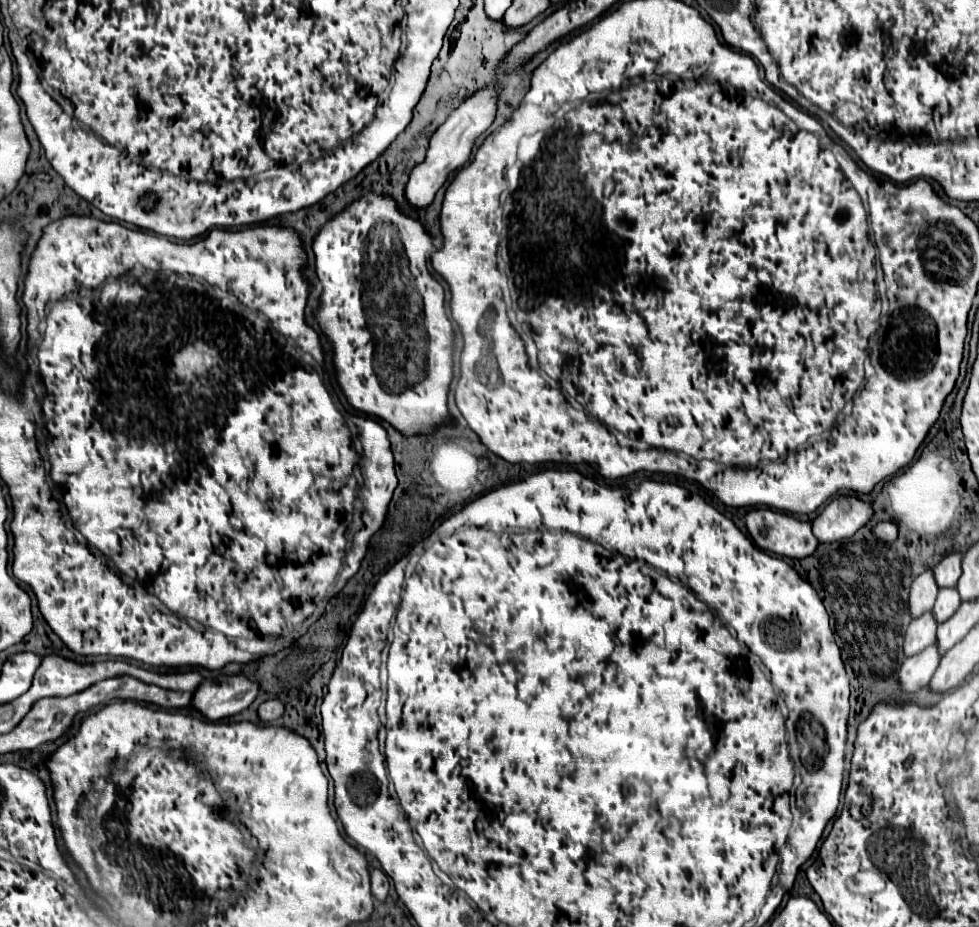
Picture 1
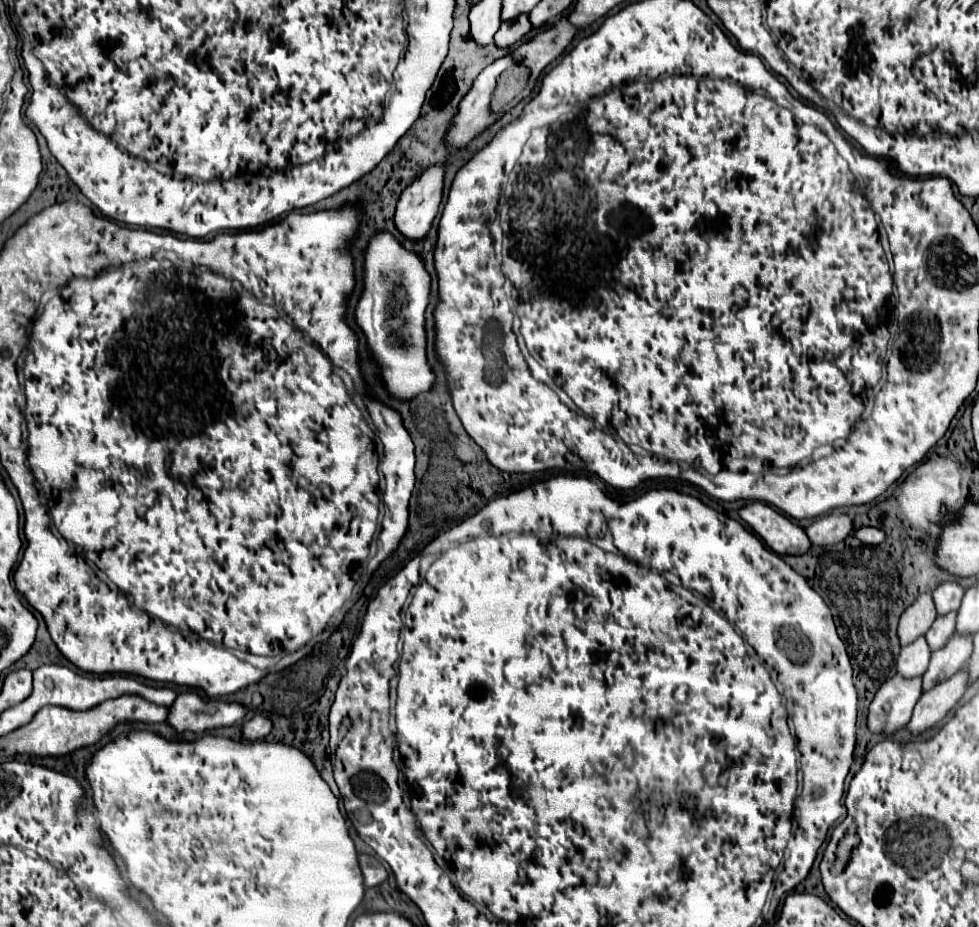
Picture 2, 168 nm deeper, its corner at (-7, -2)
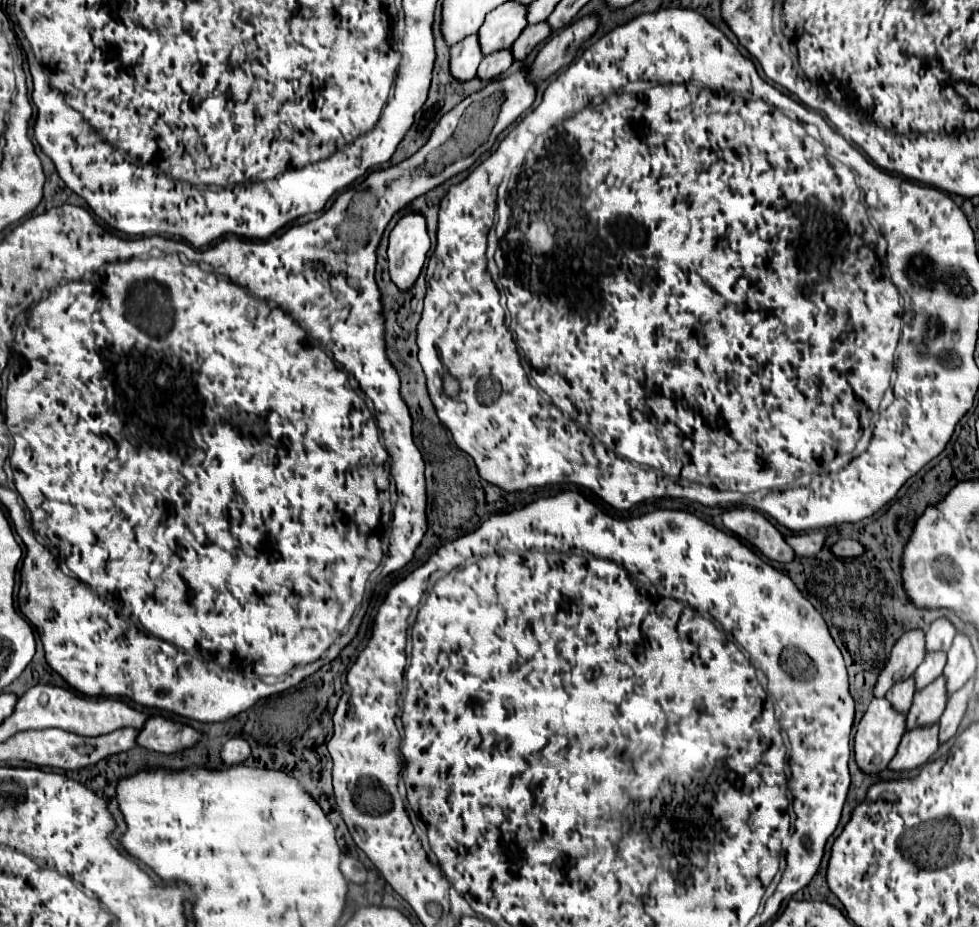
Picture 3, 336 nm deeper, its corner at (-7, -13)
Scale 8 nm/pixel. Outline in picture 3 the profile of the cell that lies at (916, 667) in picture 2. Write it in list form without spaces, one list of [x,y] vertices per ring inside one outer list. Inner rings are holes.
[[[911,677],[911,679],[907,679],[907,681],[895,683],[895,685],[889,689],[889,693],[885,695],[885,699],[889,699],[889,703],[891,703],[899,713],[907,713],[909,707],[911,707],[913,695],[915,695],[915,685],[913,685],[913,677]]]

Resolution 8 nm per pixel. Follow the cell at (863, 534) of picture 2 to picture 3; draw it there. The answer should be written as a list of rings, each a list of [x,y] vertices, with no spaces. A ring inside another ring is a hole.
[[[841,539],[835,545],[831,545],[831,553],[835,557],[841,557],[841,559],[857,557],[863,553],[863,545],[859,541],[853,541],[853,539]]]

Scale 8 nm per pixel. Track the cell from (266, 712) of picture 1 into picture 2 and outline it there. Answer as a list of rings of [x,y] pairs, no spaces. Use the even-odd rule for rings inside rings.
[[[255,714],[249,722],[243,724],[243,736],[247,740],[261,740],[273,728],[273,720],[267,714]]]

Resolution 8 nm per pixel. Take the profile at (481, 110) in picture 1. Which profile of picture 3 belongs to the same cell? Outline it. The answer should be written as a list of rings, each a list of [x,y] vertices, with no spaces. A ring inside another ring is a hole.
[[[407,213],[391,231],[387,249],[389,277],[401,291],[409,291],[415,285],[429,247],[431,243],[421,213]]]

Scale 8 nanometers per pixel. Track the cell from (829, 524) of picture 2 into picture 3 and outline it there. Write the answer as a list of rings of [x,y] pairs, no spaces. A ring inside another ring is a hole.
[[[821,531],[785,537],[785,541],[793,549],[795,557],[813,557],[813,555],[817,555],[823,547],[823,539],[825,539],[825,535]]]

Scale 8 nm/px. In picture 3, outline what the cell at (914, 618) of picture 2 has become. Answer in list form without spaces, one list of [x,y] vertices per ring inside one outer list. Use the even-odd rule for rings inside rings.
[[[907,631],[893,647],[889,659],[879,671],[877,683],[873,687],[875,697],[885,697],[885,693],[903,679],[909,679],[915,669],[925,659],[925,635],[923,631]]]

